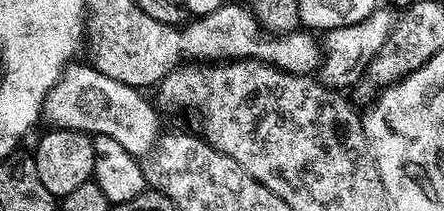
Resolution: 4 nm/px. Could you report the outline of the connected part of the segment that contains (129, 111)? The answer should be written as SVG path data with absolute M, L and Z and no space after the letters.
M67 63L62 70L62 77L46 93L42 102L41 119L43 121L46 119L50 123L47 125L51 129L67 128L87 133L91 137L116 138L116 142L120 142L120 146L124 146L124 150L128 150L128 154L139 158L146 156L158 141L160 129L158 129L158 116L154 113L153 106L142 97L145 95L139 89L128 86L124 82L116 82L116 78L108 78L108 74L100 74L100 70L90 67L89 63L78 63Z

